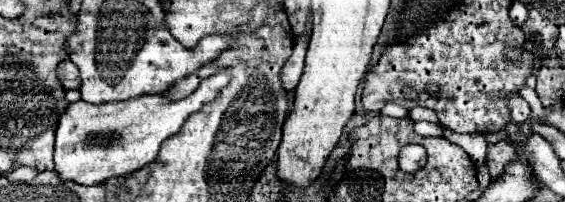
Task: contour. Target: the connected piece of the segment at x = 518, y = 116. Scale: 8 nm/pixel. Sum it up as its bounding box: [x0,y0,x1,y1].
[508,95,530,123]

